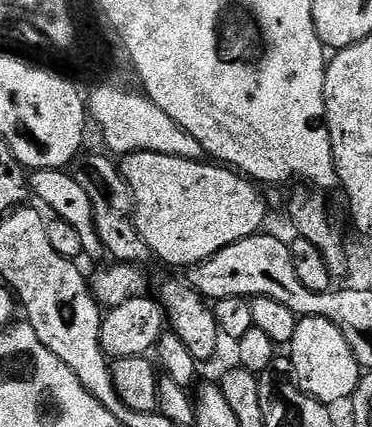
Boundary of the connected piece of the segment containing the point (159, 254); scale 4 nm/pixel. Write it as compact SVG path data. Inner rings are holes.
M131 152L119 161L120 172L132 191L136 229L157 261L165 260L176 268L188 270L218 254L218 250L247 236L257 235L263 229L260 227L268 216L268 208L259 192L261 189L227 166L216 162L204 163L203 159L187 160L153 152Z

